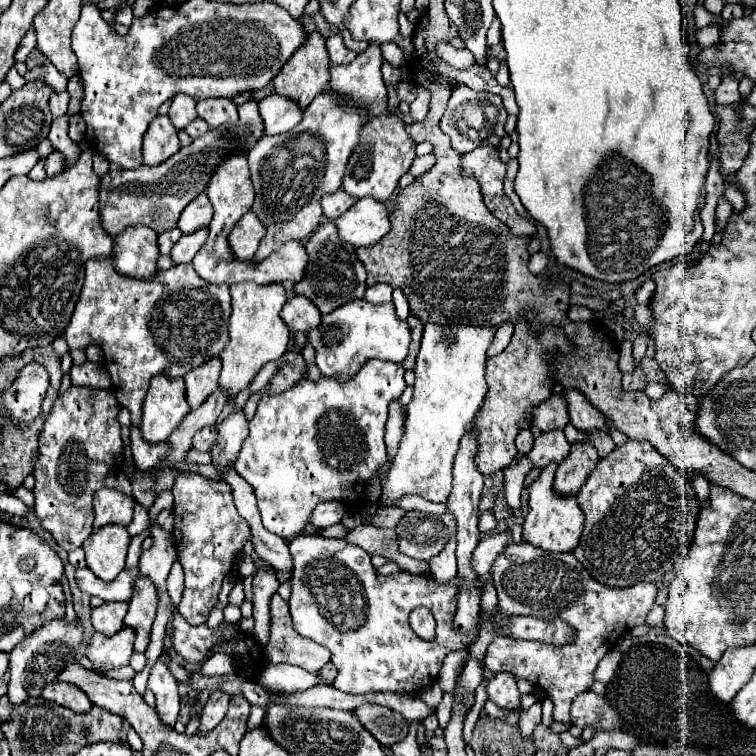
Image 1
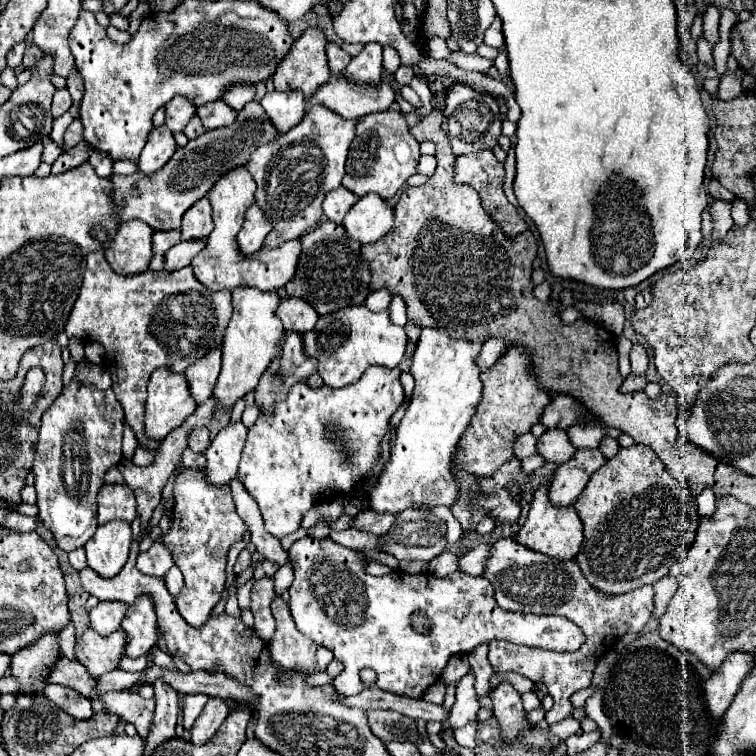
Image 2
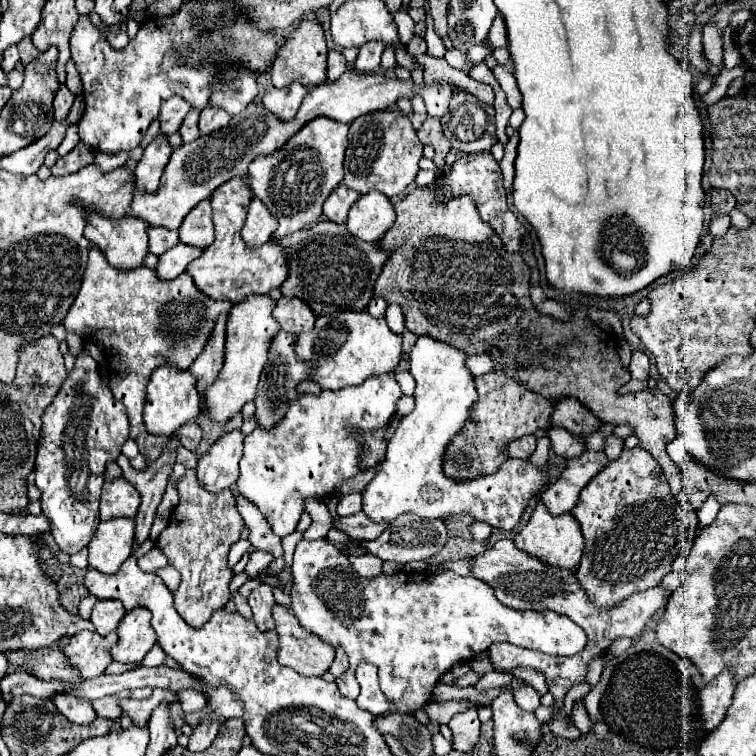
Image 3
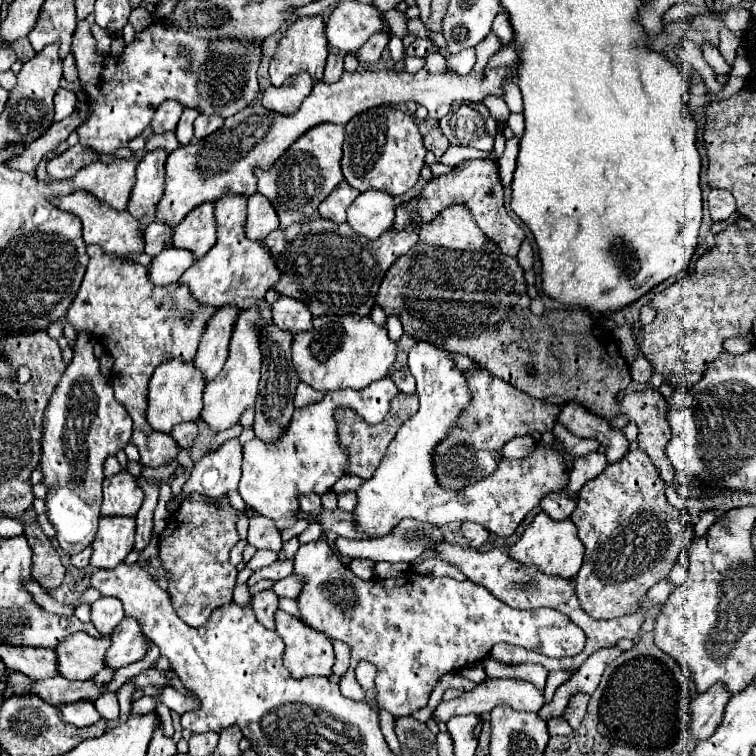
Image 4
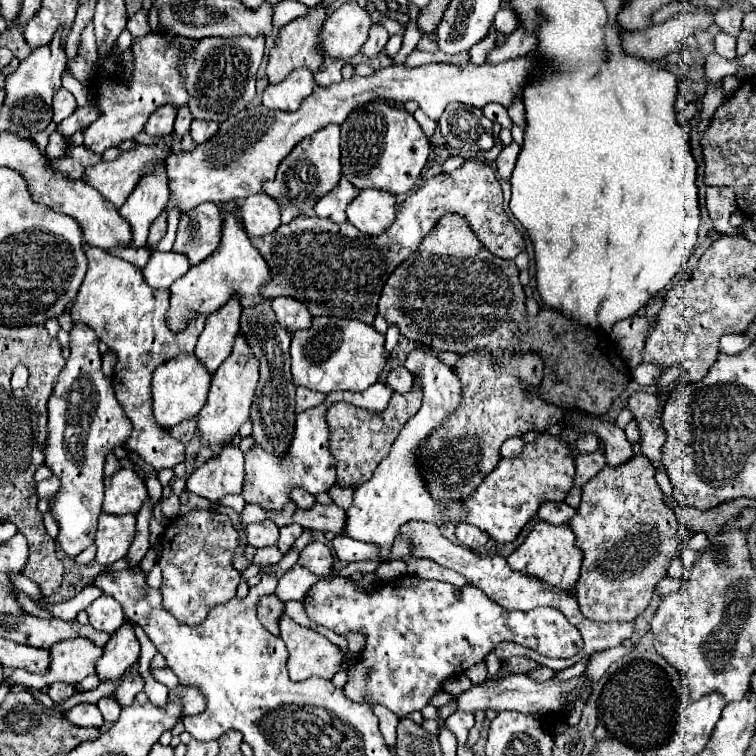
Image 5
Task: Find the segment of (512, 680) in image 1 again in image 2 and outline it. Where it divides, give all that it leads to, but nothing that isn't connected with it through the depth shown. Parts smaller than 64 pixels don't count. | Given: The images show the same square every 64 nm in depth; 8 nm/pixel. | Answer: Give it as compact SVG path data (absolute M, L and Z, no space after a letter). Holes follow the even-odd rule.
M506 680L500 682L490 690L490 698L494 702L494 716L502 726L502 736L506 742L514 740L520 730L528 730L520 694L512 688L512 684L508 684Z

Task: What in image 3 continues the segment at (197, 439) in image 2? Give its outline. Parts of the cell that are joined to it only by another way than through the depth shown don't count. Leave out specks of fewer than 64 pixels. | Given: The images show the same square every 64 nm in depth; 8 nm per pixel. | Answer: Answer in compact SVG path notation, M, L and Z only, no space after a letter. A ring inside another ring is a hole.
M188 422L188 424L184 424L182 428L178 428L176 434L180 436L182 446L194 452L194 450L200 446L200 442L202 442L202 434L204 434L204 432L202 432L202 428L200 428L196 422Z

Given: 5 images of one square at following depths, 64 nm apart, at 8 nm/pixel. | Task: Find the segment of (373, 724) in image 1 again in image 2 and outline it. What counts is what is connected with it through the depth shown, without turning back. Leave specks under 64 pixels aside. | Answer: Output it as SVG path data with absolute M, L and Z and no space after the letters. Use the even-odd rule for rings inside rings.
M370 710L366 712L368 716L368 724L372 728L372 732L388 742L388 740L416 740L416 722L406 718L406 716L400 716L398 712L392 712L392 710Z

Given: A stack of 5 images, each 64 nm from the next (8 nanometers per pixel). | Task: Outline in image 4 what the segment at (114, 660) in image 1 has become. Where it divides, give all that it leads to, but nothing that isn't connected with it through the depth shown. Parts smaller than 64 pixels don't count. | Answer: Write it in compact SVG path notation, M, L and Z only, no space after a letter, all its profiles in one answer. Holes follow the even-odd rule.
M76 632L62 640L56 648L58 672L68 680L90 680L104 668L104 656L110 636L94 638L86 632Z

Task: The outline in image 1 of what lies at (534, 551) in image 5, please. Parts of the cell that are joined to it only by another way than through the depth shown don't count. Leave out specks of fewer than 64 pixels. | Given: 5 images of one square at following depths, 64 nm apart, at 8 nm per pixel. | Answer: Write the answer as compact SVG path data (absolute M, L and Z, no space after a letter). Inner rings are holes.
M552 462L548 464L548 468L544 468L538 476L538 480L534 480L528 486L528 516L524 520L524 530L522 536L526 538L526 542L540 546L544 550L550 552L572 552L580 540L582 534L582 520L584 514L580 512L580 506L576 502L576 496L562 496L560 492L554 490L554 472L556 472L558 464Z

